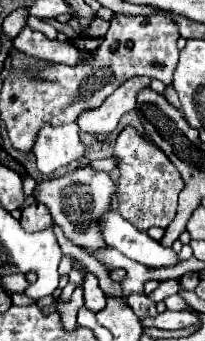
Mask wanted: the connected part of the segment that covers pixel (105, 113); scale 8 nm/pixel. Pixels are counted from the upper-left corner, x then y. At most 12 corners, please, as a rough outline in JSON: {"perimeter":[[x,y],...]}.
{"perimeter":[[146,77],[128,79],[102,103],[80,115],[86,133],[112,133],[150,87]]}

